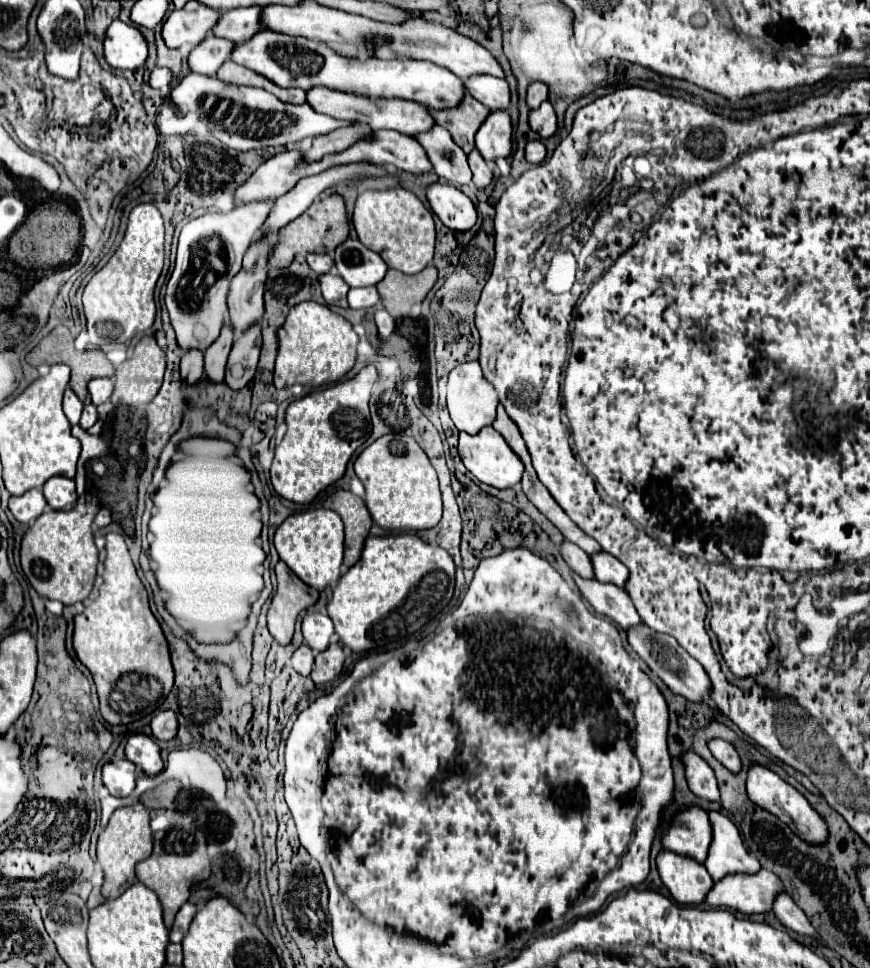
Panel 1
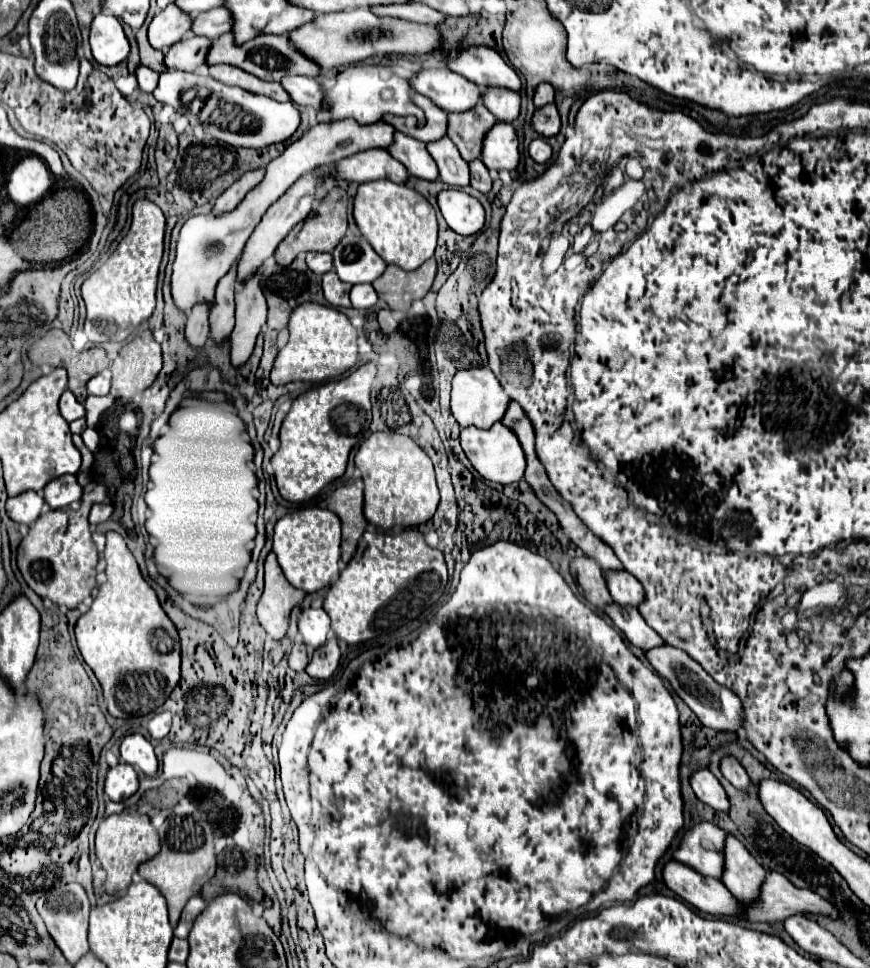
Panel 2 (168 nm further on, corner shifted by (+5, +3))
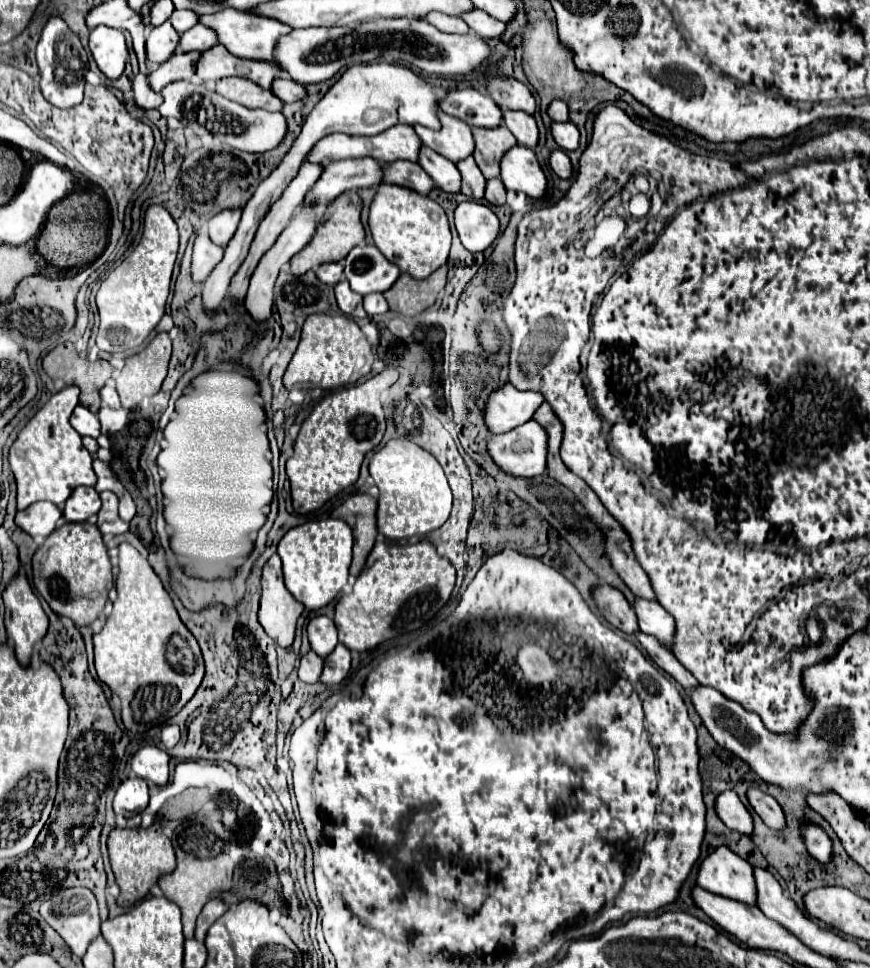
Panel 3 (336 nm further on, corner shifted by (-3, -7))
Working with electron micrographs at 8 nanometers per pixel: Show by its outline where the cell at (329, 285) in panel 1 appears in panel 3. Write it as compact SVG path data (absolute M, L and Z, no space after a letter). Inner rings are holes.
M341 280L337 286L335 286L335 298L337 298L337 304L341 308L343 314L353 314L353 310L361 304L363 296L353 292L349 288L349 282L347 280Z

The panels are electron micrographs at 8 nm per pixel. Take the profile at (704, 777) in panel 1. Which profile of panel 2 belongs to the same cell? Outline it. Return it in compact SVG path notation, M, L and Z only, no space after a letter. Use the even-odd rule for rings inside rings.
M709 770L695 772L691 776L691 786L701 802L705 802L707 806L711 806L719 812L729 812L729 798L727 798L721 782Z

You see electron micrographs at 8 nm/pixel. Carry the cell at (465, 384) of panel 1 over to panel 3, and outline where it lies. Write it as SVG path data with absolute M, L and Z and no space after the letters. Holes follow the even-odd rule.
M505 384L485 400L483 422L491 434L505 434L531 420L541 402L541 394L519 392L511 384Z

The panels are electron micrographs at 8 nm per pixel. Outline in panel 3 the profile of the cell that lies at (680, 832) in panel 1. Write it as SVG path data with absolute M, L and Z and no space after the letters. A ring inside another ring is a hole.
M727 846L715 848L699 866L697 884L713 894L755 904L753 868Z

